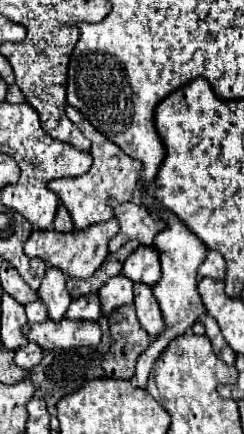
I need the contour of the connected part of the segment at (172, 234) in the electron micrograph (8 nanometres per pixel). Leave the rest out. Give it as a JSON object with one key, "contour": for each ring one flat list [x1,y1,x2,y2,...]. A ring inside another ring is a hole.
{"contour":[[164,212,162,216,166,220,166,228,156,234,154,238,154,244,156,248,160,250,160,262,162,262,162,278,156,286,152,286,152,292,160,304,160,310,162,310,162,316,164,316,164,332,156,336,156,340,144,350,144,354,140,354,138,358,138,364,136,364,136,384,140,388,146,388,146,382,148,382,148,374,150,374,150,368,154,366,154,362,160,358,160,354,166,350,166,346,176,338,176,336,182,336,184,332,188,332,188,328,192,328,200,318,202,314,206,314,204,310,204,302,196,290,196,270,200,266,200,262,204,260,204,254,206,254,206,246,192,234,186,230,186,226,182,226,182,222,170,214,170,212]]}

